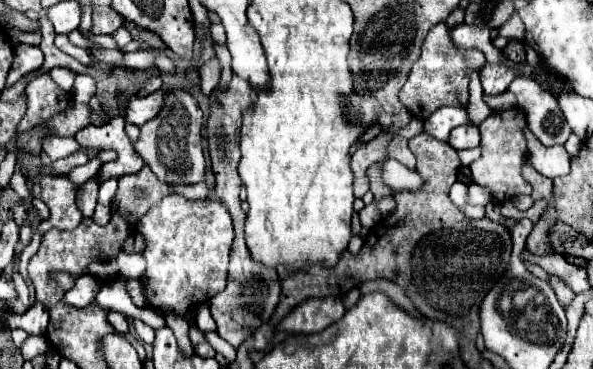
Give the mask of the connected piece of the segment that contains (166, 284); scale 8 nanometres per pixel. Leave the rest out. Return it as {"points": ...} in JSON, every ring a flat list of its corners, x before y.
{"points":[[168,195,162,199,160,205,152,207,148,215,144,215,138,221,138,231,146,237,146,263,148,269,142,275,142,285,146,287,148,303,150,307,156,305,162,311,174,311,176,315,184,315,196,307,198,303,204,303,212,299,218,291,226,287,226,271,230,261,230,247,234,239,234,227,230,213,222,203,216,201,188,201,182,195]]}

